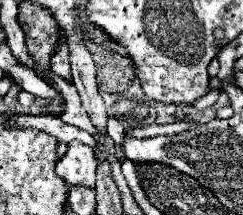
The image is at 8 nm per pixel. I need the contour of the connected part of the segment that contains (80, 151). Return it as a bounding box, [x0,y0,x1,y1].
[56,140,98,186]

